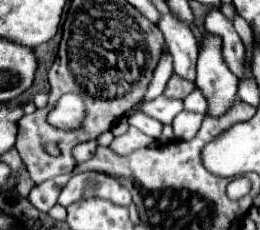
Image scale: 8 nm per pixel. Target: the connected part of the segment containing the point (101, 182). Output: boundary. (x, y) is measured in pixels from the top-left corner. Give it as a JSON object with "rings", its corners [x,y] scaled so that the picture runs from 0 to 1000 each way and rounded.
{"rings":[[[331,743],[331,752],[292,752],[262,804],[238,822],[223,883],[262,900],[285,874],[308,865],[338,865],[338,857],[385,857],[385,865],[415,865],[446,891],[500,891],[508,883],[508,848],[492,822],[477,822],[446,778],[431,778],[423,761],[400,761],[385,743]]]}

